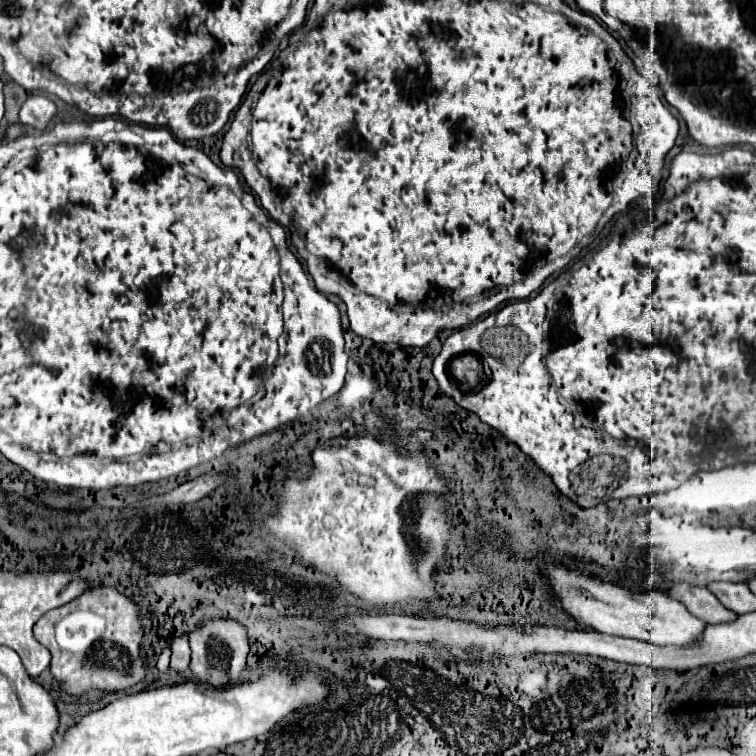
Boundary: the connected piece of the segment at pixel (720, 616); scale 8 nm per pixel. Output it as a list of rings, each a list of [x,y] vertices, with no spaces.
[[[672,585],[672,595],[682,601],[690,613],[694,613],[698,619],[716,625],[716,623],[728,623],[738,619],[738,615],[730,609],[726,609],[712,591],[706,587],[694,587],[694,585]]]

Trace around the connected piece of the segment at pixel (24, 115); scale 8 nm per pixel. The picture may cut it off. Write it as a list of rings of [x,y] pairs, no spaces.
[[[34,93],[24,101],[20,109],[20,121],[24,125],[32,125],[34,129],[46,129],[54,113],[56,113],[56,105],[48,97]]]

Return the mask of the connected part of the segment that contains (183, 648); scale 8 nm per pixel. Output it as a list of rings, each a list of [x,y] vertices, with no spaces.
[[[188,637],[176,639],[172,645],[172,659],[170,659],[170,669],[176,673],[184,673],[190,663],[190,647],[188,647]]]

